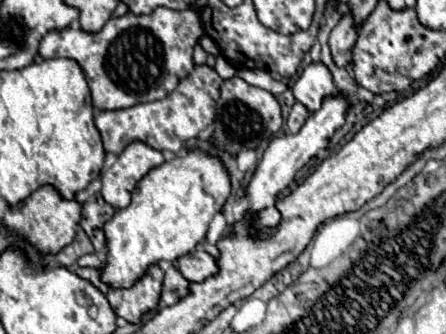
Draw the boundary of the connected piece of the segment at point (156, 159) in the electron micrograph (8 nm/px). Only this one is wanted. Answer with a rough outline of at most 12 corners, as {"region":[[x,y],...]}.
{"region":[[134,141],[102,173],[102,197],[130,205],[136,183],[164,155]]}

